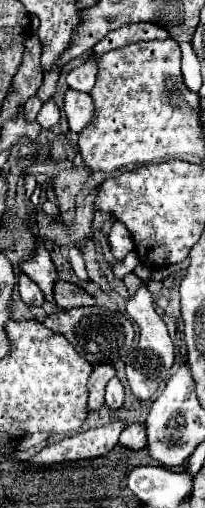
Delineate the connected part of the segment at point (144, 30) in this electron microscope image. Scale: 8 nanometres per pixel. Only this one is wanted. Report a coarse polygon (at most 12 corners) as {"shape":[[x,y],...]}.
{"shape":[[153,23],[125,25],[93,51],[105,53],[135,41],[169,39],[169,31]]}

